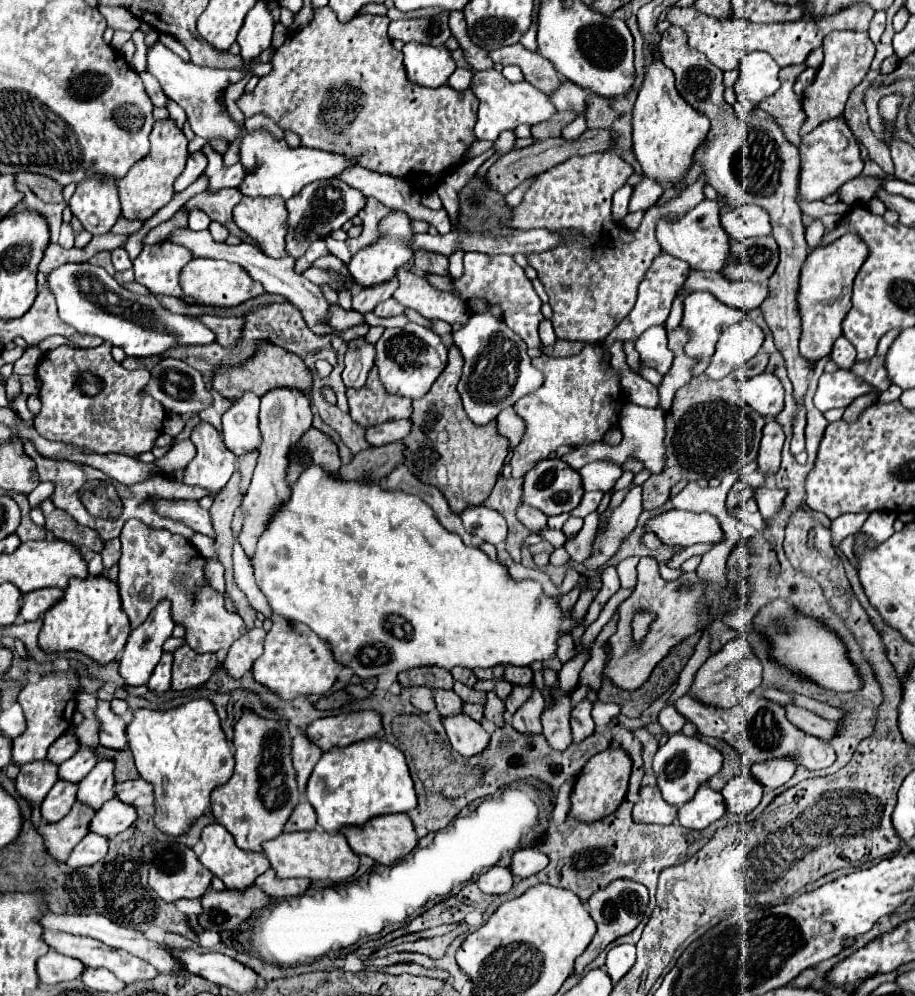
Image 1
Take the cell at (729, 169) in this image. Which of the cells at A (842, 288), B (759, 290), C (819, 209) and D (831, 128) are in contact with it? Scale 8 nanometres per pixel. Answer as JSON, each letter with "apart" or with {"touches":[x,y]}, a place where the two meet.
{"A":{"touches":[799,315]},"B":{"touches":[767,297]},"C":{"touches":[800,207]},"D":{"touches":[799,172]}}

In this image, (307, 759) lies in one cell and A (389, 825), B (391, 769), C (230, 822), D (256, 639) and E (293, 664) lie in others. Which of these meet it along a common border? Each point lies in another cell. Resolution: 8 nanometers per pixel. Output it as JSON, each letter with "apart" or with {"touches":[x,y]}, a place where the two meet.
{"A":"apart","B":{"touches":[310,773]},"C":{"touches":[294,770]},"D":"apart","E":"apart"}

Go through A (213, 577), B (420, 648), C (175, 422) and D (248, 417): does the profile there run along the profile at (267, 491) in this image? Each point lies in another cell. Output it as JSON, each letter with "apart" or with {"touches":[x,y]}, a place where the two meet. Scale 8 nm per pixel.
{"A":"apart","B":{"touches":[269,519]},"C":"apart","D":{"touches":[257,423]}}

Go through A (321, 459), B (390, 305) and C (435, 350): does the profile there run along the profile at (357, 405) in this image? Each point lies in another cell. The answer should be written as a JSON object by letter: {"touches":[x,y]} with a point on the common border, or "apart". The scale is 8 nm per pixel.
{"A":"apart","B":"apart","C":{"touches":[386,389]}}

